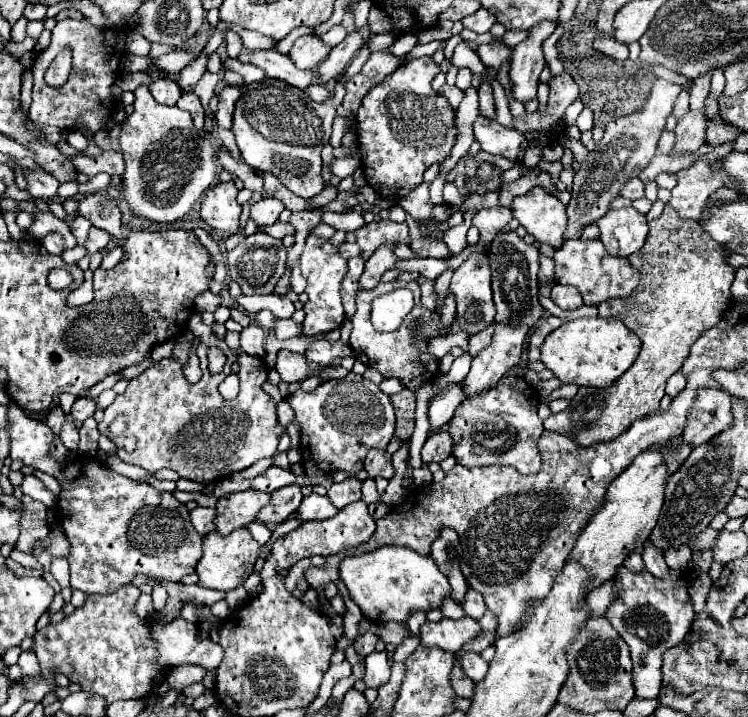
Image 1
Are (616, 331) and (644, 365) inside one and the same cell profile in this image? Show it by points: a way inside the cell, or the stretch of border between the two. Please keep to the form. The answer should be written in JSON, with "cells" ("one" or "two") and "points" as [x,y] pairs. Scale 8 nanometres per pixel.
{"cells":"two","points":[[579,386],[609,387],[632,366],[632,363],[638,358],[641,351],[641,337],[638,337],[624,321],[616,319],[616,317],[599,316]]}

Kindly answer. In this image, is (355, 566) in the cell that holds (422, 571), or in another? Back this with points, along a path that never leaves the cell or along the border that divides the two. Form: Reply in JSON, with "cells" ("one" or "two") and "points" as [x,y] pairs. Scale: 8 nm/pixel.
{"cells":"one","points":[[389,573]]}

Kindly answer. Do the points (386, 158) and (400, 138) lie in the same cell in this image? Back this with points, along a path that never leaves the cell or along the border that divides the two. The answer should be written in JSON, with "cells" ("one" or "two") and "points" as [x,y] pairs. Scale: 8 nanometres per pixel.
{"cells":"one","points":[[405,151]]}

